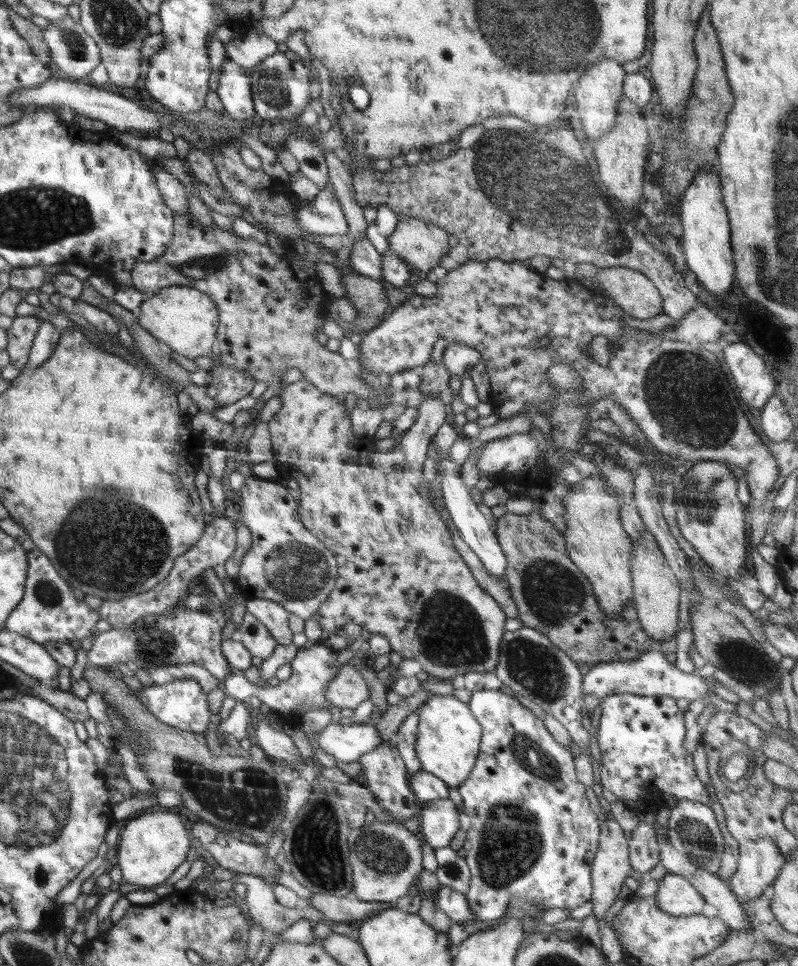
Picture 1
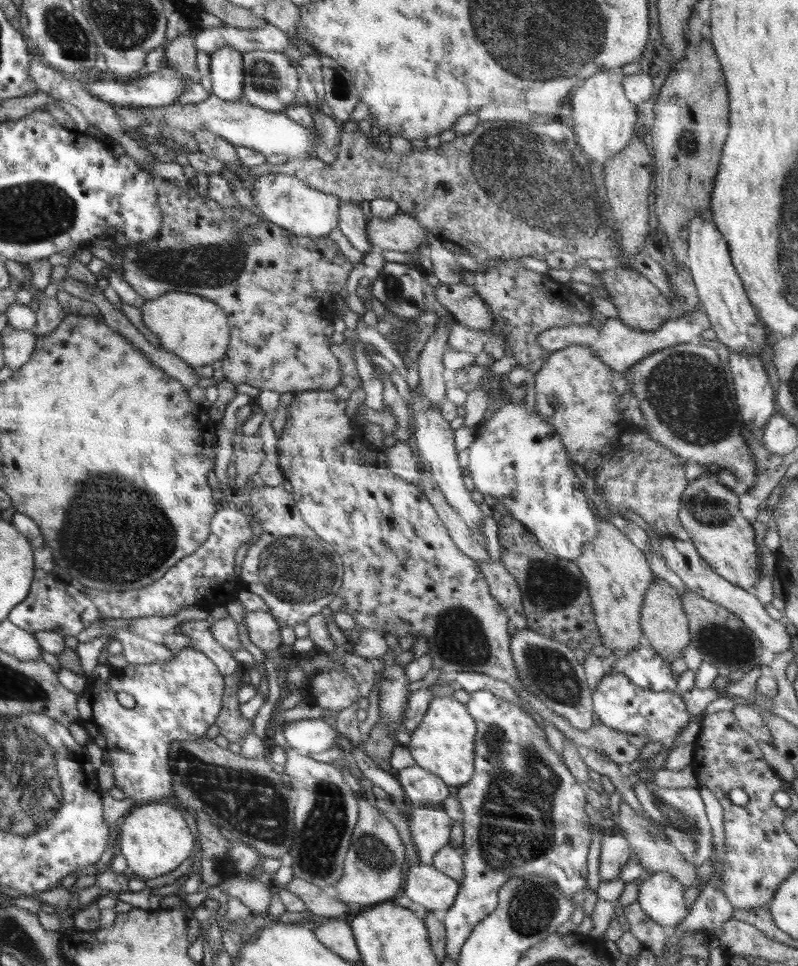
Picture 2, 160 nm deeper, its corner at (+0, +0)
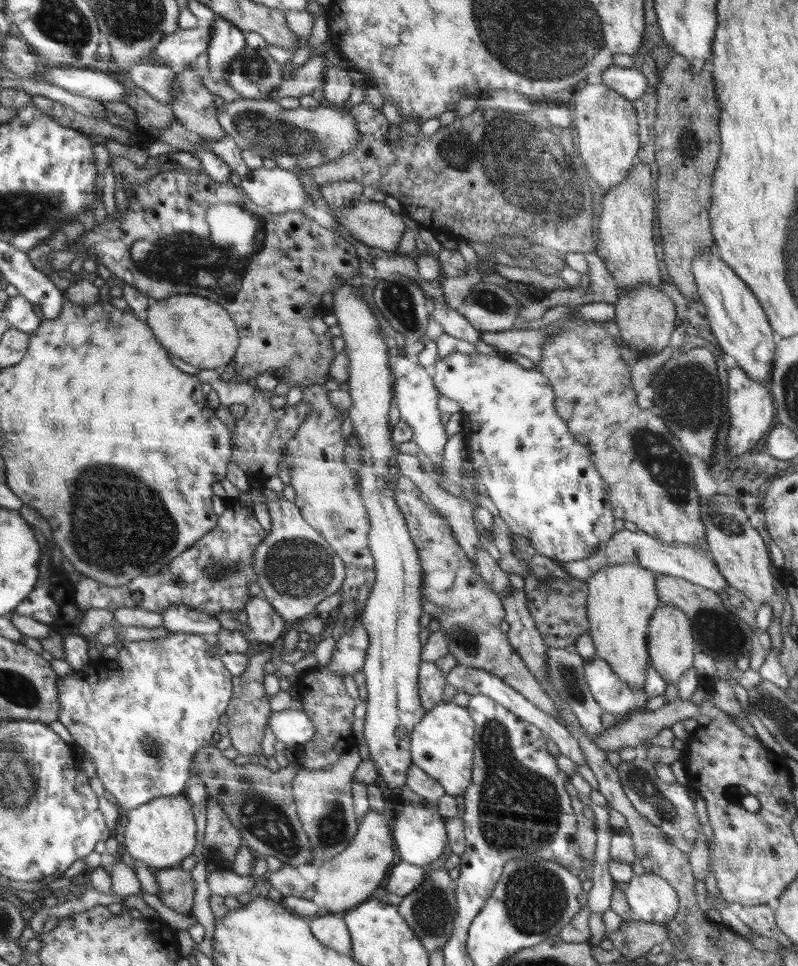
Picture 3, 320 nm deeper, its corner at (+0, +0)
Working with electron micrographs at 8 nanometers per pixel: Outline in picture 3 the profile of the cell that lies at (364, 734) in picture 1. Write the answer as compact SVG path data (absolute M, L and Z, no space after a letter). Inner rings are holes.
M301 710L272 711L268 726L278 741L286 746L297 747L308 744L314 740L316 734L316 727L312 725L312 720Z

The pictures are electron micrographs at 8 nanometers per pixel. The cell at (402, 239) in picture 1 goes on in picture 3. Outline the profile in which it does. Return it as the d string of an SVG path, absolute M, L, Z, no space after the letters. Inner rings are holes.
M363 197L352 206L335 212L341 229L350 230L364 245L395 253L407 229L402 214L394 213L384 202Z

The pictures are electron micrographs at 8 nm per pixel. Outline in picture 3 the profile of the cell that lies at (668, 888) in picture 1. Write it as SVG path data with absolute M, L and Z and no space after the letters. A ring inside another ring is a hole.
M654 873L634 875L622 890L632 921L665 925L677 913L679 898L672 885Z

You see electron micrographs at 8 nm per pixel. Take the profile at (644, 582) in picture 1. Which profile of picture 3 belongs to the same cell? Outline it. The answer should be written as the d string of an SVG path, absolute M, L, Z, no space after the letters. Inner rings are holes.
M659 603L649 620L647 628L647 647L652 668L664 679L666 685L679 684L681 676L693 667L695 640L691 622L680 609L671 604Z

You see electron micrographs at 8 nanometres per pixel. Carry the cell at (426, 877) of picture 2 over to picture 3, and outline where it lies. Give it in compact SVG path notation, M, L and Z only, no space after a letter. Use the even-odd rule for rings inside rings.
M399 861L392 868L392 873L388 874L383 890L380 890L380 899L387 902L388 894L405 897L409 895L424 880L426 874L425 867L413 866L406 862Z

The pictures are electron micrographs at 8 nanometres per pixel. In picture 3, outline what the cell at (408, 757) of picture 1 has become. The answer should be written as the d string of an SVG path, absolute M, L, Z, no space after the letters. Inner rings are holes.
M421 661L419 668L419 695L424 710L430 710L442 701L445 675L435 662Z

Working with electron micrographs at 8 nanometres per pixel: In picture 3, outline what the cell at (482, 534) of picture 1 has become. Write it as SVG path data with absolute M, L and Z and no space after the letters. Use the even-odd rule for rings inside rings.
M397 356L394 361L393 374L396 378L396 402L400 411L400 418L409 424L414 431L413 440L435 464L435 471L442 476L443 472L443 448L449 439L446 436L445 426L440 421L441 412L437 402L441 396L434 387L434 378L426 372L426 369L417 362L406 356Z

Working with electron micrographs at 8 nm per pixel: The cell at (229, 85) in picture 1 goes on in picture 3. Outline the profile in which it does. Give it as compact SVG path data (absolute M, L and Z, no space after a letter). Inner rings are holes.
M215 14L211 28L212 38L207 48L210 76L216 80L226 80L229 62L247 46L246 33L218 14Z

